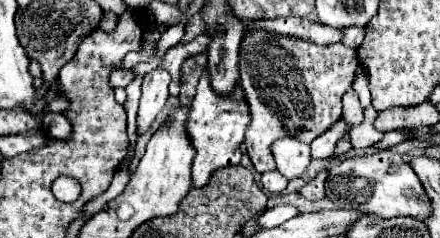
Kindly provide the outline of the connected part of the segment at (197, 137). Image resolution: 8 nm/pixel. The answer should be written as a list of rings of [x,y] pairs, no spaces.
[[[204,70],[186,120],[186,134],[192,146],[196,148],[196,156],[192,164],[192,186],[204,188],[216,170],[240,164],[242,158],[240,144],[244,140],[246,128],[248,128],[248,108],[240,86],[236,86],[232,98],[218,98],[216,94],[212,94],[212,88],[208,86],[208,74]]]

